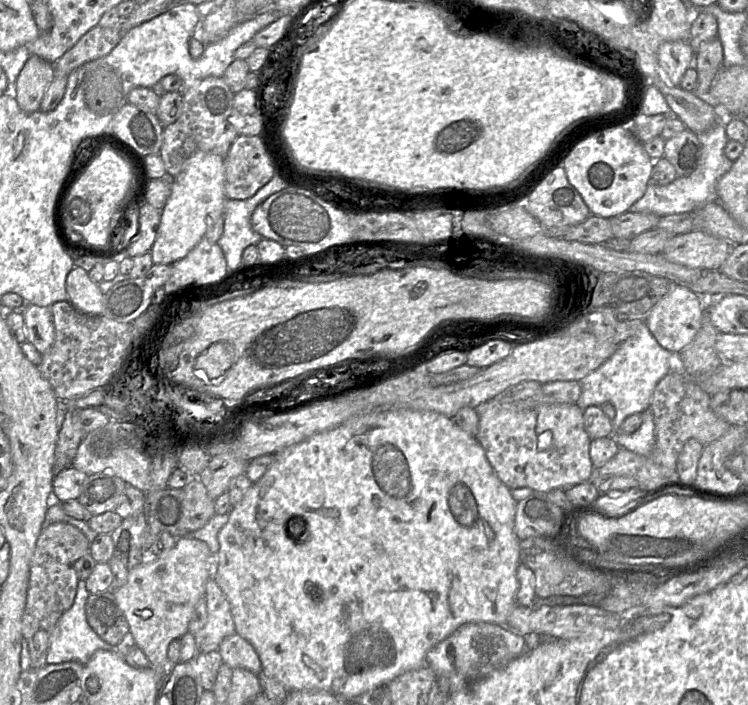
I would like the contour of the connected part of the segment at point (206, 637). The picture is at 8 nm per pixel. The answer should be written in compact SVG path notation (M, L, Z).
M213 577L206 583L207 622L196 634L197 653L218 650L221 642L236 633L230 604Z

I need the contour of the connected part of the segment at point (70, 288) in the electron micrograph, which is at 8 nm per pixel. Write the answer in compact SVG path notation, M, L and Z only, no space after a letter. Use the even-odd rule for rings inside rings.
M74 267L66 278L68 301L81 313L102 315L104 294L98 284L83 268Z

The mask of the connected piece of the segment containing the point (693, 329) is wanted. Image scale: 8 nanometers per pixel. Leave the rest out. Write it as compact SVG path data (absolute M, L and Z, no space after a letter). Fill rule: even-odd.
M674 284L652 307L646 325L660 346L671 353L680 353L695 338L704 318L704 299L687 287Z

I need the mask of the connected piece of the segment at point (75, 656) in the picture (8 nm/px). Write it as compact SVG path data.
M79 579L72 606L61 615L51 634L47 664L76 661L84 665L97 650L115 649L102 640L87 621L89 594L85 581Z

